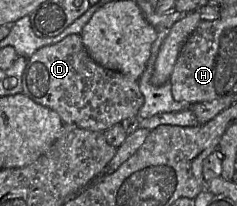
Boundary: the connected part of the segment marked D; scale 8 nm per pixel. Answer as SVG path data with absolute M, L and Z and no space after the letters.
M71 34L58 43L41 47L28 59L22 76L22 93L57 112L64 124L94 132L104 132L128 118L136 117L144 103L138 81L97 64L87 53L78 34Z

